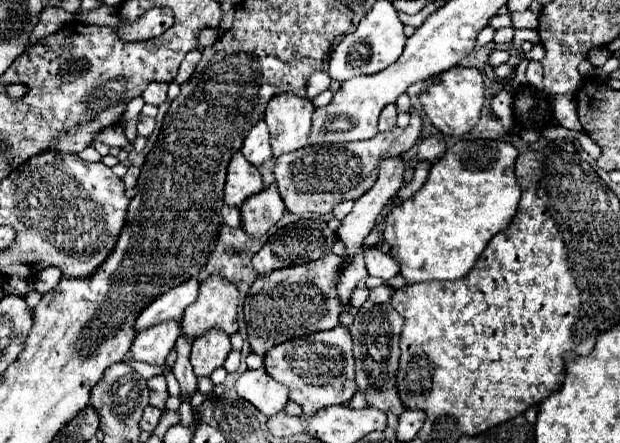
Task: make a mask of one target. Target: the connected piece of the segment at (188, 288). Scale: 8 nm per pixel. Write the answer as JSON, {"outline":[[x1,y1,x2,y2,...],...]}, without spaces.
{"outline":[[188,279,184,285,178,285,176,289,170,289,168,293,160,295,156,301,152,301,136,319,136,333,144,331,152,325,158,325,160,321,168,319,182,319,184,309,196,301,198,293,198,279]]}

